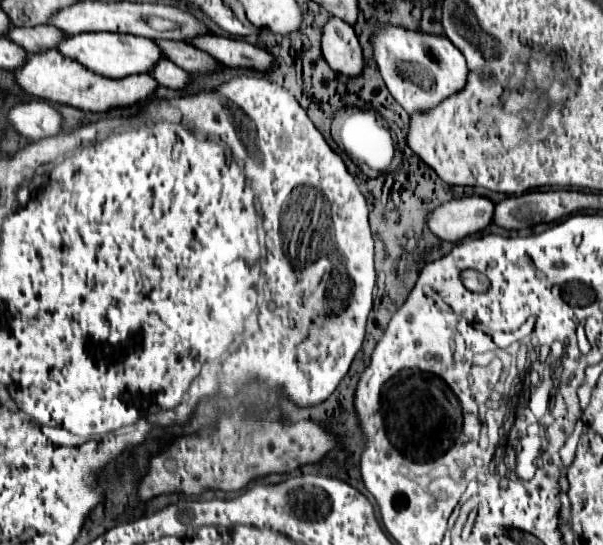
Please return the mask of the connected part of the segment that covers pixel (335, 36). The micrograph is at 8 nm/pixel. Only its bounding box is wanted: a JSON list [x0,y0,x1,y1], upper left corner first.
[321,16,363,76]

